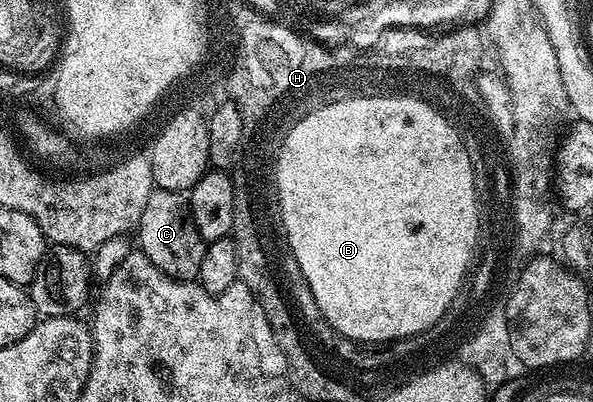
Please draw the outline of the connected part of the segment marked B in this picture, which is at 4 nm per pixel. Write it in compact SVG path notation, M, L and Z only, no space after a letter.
M357 95L345 97L344 105L337 104L321 110L321 113L309 117L308 121L301 122L292 137L285 137L281 149L276 153L276 175L281 218L290 251L302 268L303 278L310 284L319 311L332 329L342 338L353 342L381 343L384 337L401 336L422 329L424 324L436 320L460 281L476 228L469 163L465 153L462 153L461 145L458 145L457 137L441 121L440 116L416 101L361 99Z

